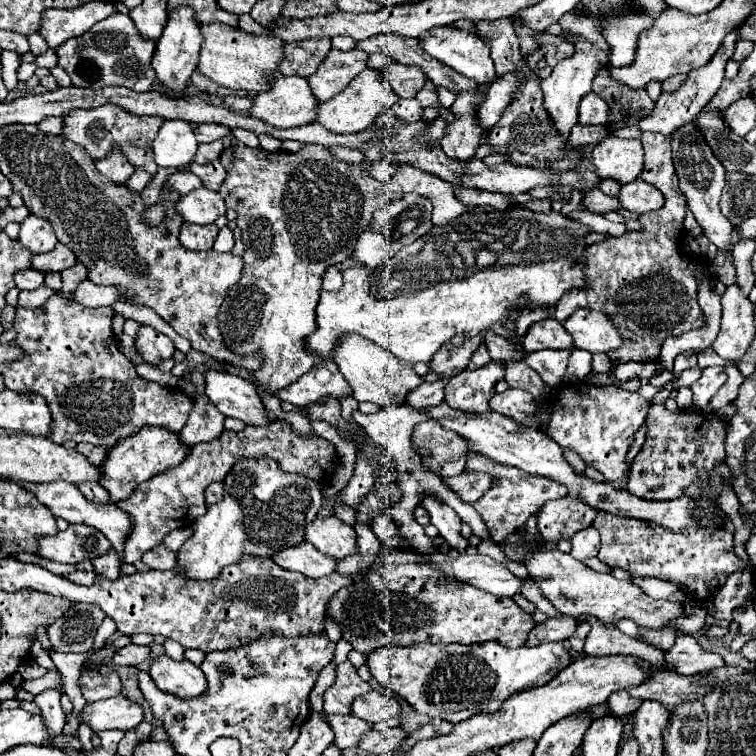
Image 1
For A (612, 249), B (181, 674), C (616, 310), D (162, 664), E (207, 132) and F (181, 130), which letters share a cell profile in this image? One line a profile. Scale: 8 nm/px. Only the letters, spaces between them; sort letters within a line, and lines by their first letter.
A C
B D
E
F

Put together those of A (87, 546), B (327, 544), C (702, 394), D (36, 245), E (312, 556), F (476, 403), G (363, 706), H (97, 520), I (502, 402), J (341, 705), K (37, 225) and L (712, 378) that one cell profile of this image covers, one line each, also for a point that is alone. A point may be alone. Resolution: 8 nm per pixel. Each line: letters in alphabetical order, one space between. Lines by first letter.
A
B
C L
D K
E
F
G
H
I
J

